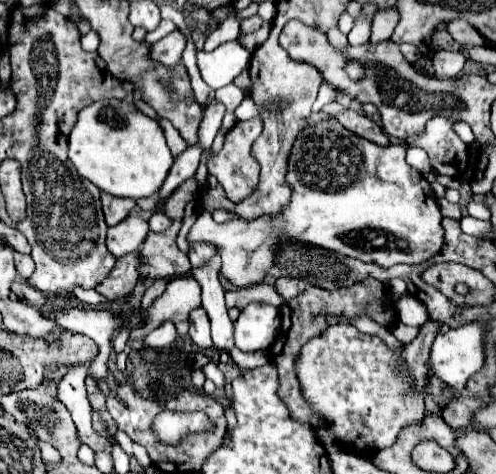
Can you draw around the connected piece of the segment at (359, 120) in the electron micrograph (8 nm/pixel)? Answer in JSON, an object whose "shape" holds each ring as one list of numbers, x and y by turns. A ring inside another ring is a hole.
{"shape":[[348,109,348,111,338,113,338,115,334,115,334,117,336,117,336,121,340,121,346,129,350,129,352,133,356,133,356,135,360,135,360,137,376,143,376,145,388,145,388,143,390,143,388,137,386,137,386,133,382,131,382,127,380,127,376,121,372,121,372,119,366,117,366,115,360,115,360,113,354,111,354,109]]}

